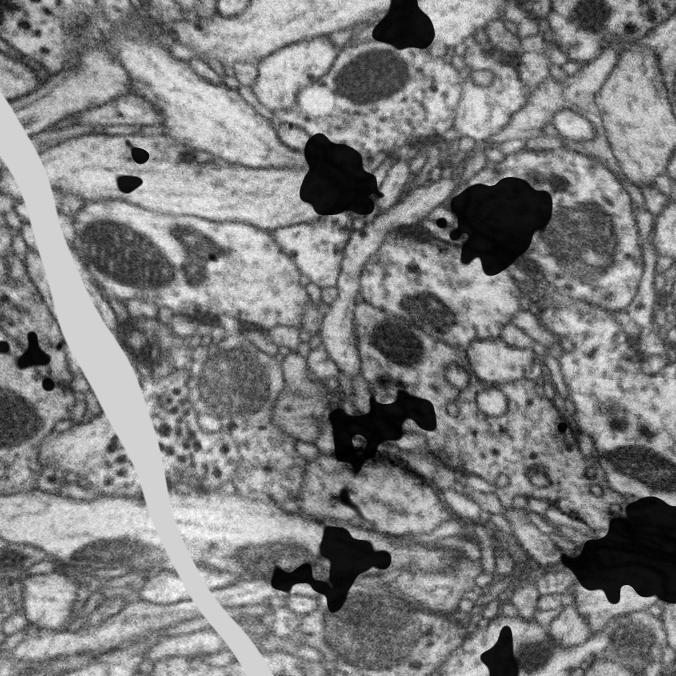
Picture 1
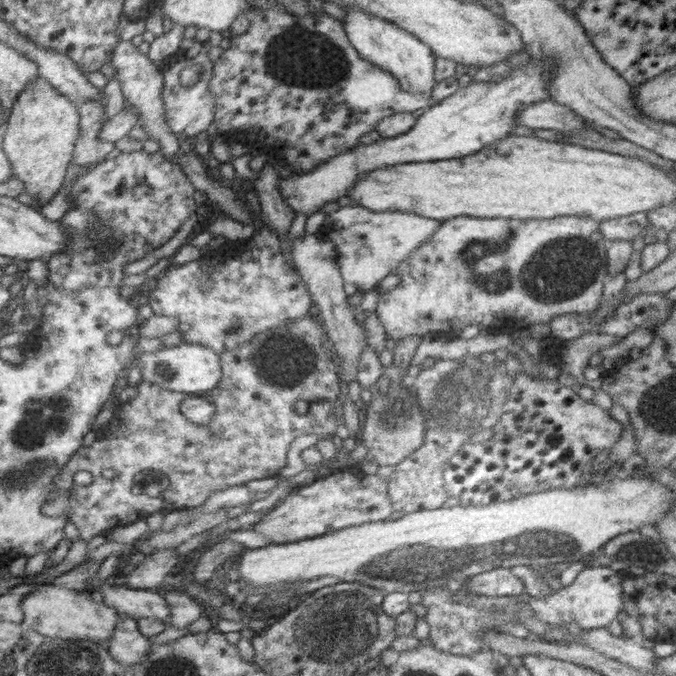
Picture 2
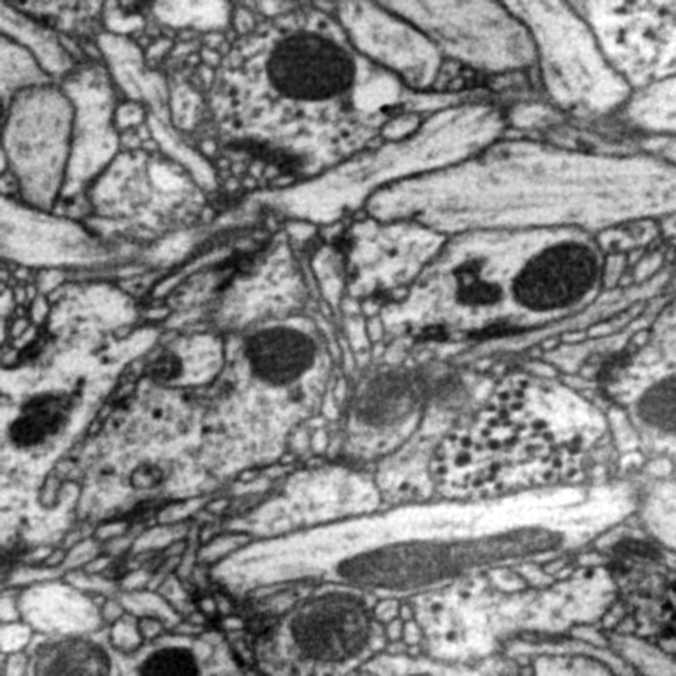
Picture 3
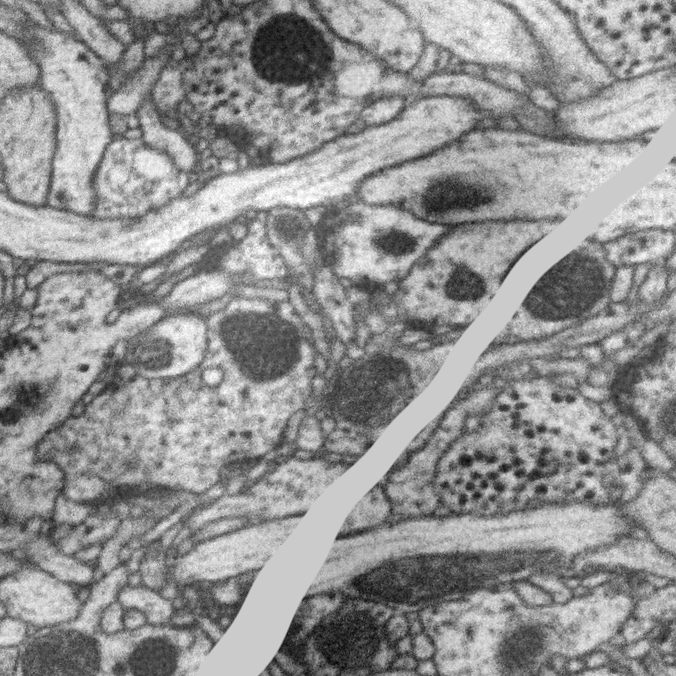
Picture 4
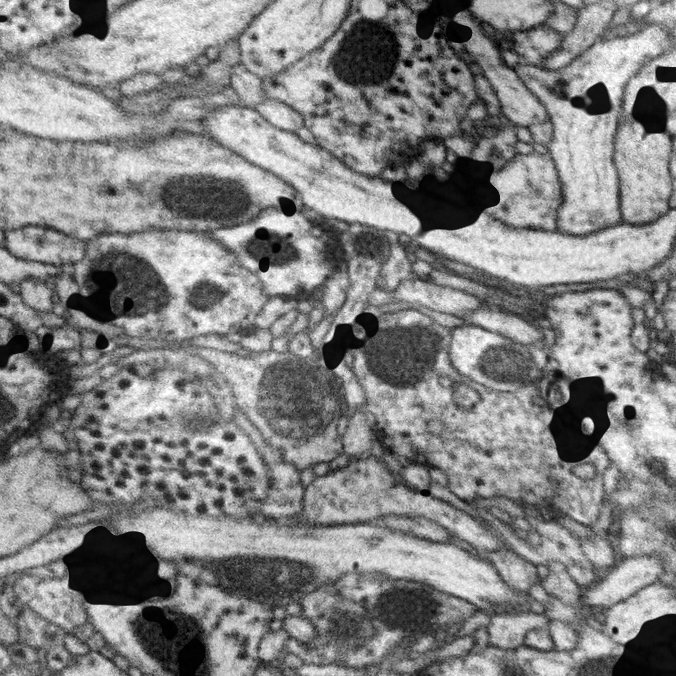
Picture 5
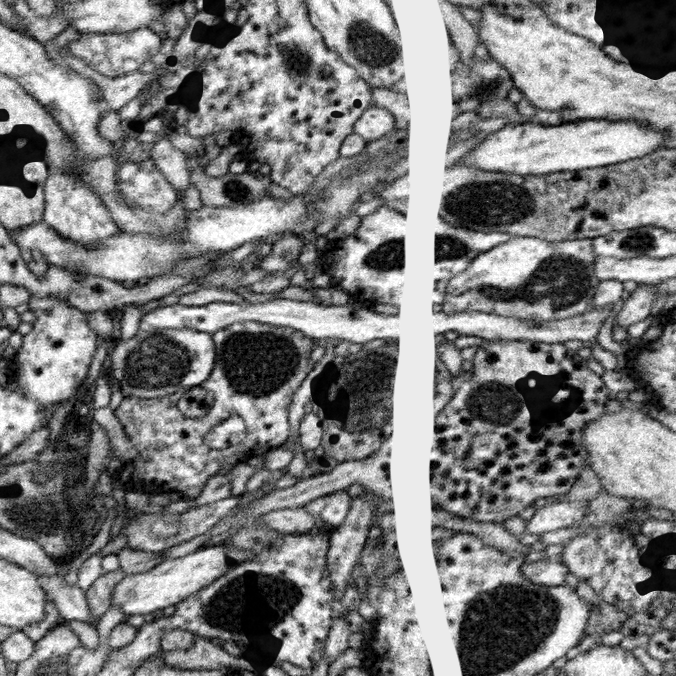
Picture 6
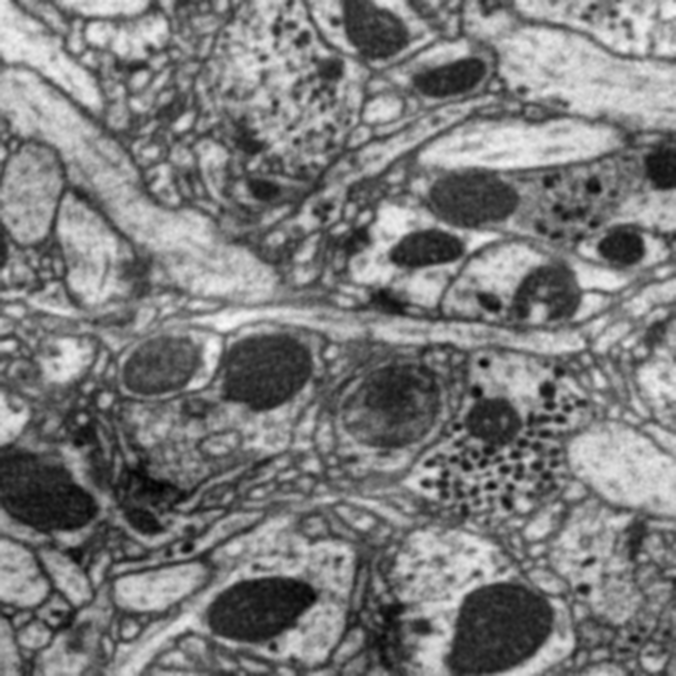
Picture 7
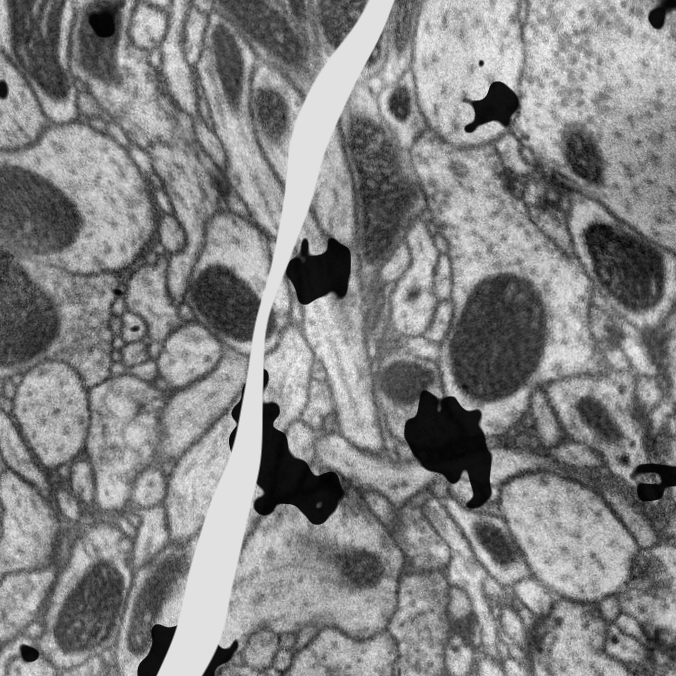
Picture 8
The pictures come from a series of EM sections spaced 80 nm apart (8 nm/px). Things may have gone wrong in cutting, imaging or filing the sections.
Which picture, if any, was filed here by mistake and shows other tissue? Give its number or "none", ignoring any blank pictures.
8

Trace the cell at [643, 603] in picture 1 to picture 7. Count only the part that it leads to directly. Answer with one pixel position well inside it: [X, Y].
[9, 571]

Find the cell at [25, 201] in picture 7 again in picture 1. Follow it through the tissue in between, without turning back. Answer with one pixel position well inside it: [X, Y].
[634, 112]

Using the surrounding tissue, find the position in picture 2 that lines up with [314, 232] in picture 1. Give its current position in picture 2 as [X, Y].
[369, 227]

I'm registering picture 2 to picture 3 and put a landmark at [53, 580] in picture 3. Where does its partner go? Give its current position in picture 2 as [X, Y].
[49, 580]

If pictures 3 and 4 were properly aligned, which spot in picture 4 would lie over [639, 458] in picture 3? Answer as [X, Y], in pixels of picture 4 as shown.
[657, 473]

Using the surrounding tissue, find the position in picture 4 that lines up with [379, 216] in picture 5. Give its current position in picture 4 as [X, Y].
[276, 199]

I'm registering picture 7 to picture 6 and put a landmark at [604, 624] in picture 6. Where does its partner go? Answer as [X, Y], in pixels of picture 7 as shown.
[598, 635]

